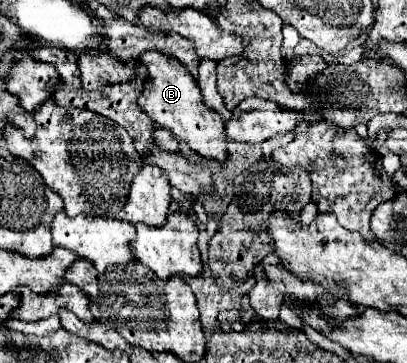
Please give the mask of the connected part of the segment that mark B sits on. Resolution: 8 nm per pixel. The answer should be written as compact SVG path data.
M158 51L142 55L142 63L148 67L150 75L150 81L142 93L142 109L148 113L148 117L156 125L168 129L178 141L188 143L190 149L200 157L224 163L228 159L224 119L204 105L202 91L186 67L182 67L182 63L174 63L166 55L158 55Z

